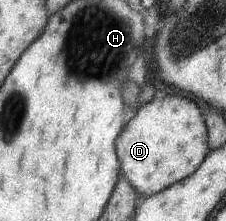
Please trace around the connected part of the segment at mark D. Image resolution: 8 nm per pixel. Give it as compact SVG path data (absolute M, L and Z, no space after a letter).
M166 95L160 99L141 105L138 113L126 123L123 131L116 139L116 152L120 163L121 175L128 179L128 183L140 193L140 196L149 197L190 177L201 167L209 153L208 127L200 108L192 99L180 95Z

